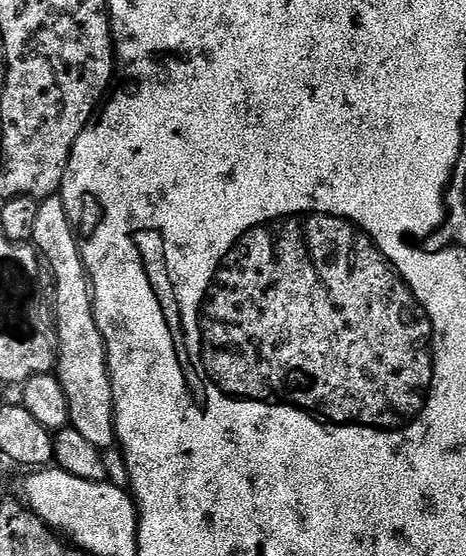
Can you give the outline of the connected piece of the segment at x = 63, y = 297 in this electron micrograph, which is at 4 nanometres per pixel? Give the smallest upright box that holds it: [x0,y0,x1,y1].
[32,196,115,450]

